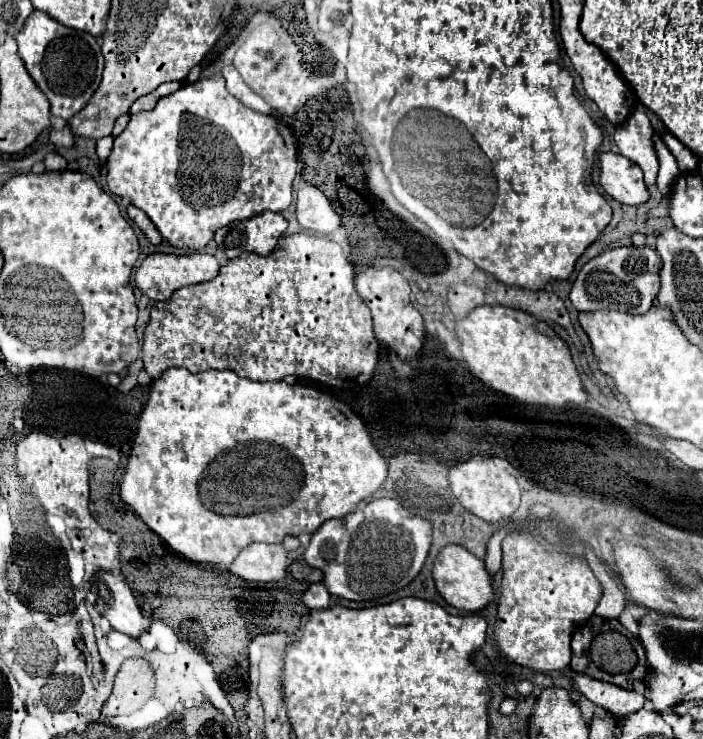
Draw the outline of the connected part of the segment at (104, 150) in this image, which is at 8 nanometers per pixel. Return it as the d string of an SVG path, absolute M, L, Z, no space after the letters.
M110 135L96 142L96 152L100 161L107 161L107 158L113 149L113 141L114 138Z

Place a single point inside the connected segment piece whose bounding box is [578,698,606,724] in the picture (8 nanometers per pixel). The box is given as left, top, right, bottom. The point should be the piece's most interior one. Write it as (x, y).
(590, 710)

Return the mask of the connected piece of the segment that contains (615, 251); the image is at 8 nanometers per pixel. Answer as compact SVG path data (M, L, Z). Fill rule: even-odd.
M624 246L606 250L582 266L570 290L570 302L578 312L610 308L618 312L644 314L652 308L660 292L660 268L662 260L658 252L650 250L648 246Z

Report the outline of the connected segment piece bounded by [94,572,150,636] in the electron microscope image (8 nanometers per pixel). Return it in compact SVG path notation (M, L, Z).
M98 572L96 580L96 610L108 618L114 630L138 636L150 624L144 620L136 598L124 578L112 576L110 572Z

